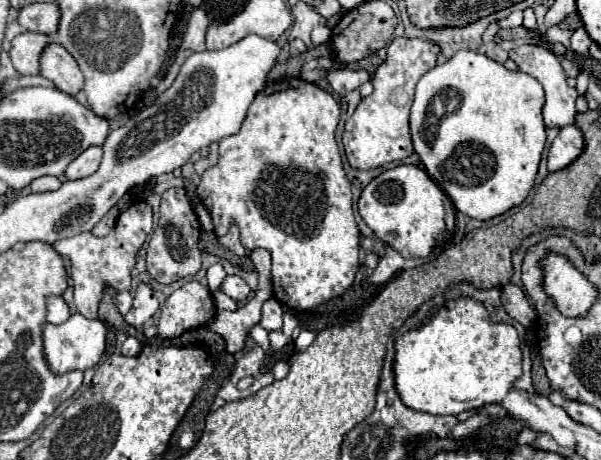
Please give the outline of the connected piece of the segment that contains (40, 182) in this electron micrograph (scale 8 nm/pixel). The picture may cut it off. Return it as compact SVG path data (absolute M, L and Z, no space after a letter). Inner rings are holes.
M41 176L31 182L33 192L51 192L51 190L57 190L59 186L61 186L61 182L55 176Z

